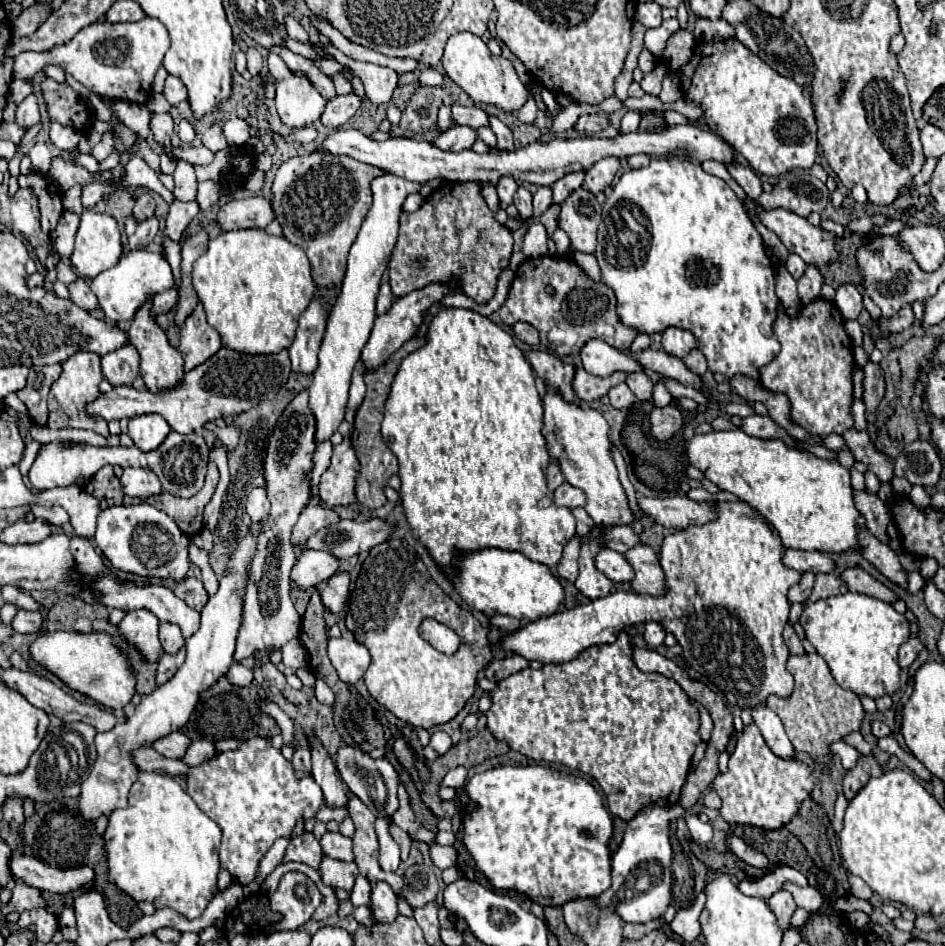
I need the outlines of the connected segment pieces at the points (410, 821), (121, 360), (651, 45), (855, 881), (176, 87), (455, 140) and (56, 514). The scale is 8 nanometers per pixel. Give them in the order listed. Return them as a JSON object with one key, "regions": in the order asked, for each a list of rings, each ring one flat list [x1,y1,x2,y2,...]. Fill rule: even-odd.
{"regions":[[[399,784,399,808,397,808,397,812,391,816,391,820,393,820,401,830,405,830,413,840,431,844,433,838,435,838,435,834,429,832,429,830,425,830,423,824,415,818,413,810,411,810,411,806,409,806,409,796,407,796,403,784]],[[125,344,101,356,101,368,113,386,129,386,139,376,139,354,133,344]],[[677,18,663,20,661,26,649,28,649,30,645,32,645,48,647,48,655,57,662,57,666,48,667,39,679,29,680,25]],[[847,874,847,880,849,880,849,884,851,884,851,894,853,896,857,896,857,898,863,898,863,900,869,900,871,898,871,888,861,880,861,878,857,878,857,876,853,876,853,874]],[[167,76,165,80,165,98,169,104,179,104,183,100,187,100,187,90,185,90,185,84,177,78,177,76]],[[455,124,455,126,449,128,447,132,439,134,439,136,433,140,433,144,443,151,459,152,465,150,465,148,471,148,475,140,477,140,477,130,475,130,475,128]],[[31,506,29,512,35,516,35,518,41,518,45,522,51,522,51,524,67,524,69,522,69,514,65,514,65,510,61,506]]]}

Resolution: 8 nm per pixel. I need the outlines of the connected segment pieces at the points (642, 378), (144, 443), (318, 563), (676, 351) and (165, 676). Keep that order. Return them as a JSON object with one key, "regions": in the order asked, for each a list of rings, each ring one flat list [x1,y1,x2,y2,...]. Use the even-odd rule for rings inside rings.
{"regions":[[[631,372,627,374,625,384,633,390,639,400,649,400,653,394,653,380,645,372]],[[143,414,129,420,129,436,143,452,159,448,159,444,167,438,169,432,169,424,159,414]],[[303,550,291,570,291,582,299,590,309,590,311,586,327,582,337,570,339,562,331,554,325,554,323,550]],[[669,326,663,332,661,346,667,354,673,354,677,358,685,358,685,354,689,354,693,348,697,348,697,340,693,338,693,334,689,330]],[[181,648,177,654,163,654,159,660,159,668,157,668,157,684,165,684,169,678,173,678,173,674,179,670,179,666,185,660,185,648]]]}

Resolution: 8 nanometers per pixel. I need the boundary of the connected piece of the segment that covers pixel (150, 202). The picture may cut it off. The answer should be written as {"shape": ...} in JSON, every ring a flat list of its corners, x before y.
{"shape":[[143,194,135,200,135,206,133,206,133,218,137,222,143,222,147,218,151,218,155,214,155,200,149,196,149,194]]}

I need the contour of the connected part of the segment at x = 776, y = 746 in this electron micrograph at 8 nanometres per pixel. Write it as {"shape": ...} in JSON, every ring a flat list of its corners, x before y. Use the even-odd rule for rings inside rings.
{"shape":[[759,706,757,710,753,710,753,720,755,720,755,726,761,730,767,746,779,758,793,758,795,756,795,748,789,742,785,728,783,728,781,720,777,718,777,714,773,714,773,710,769,710,767,706]]}

